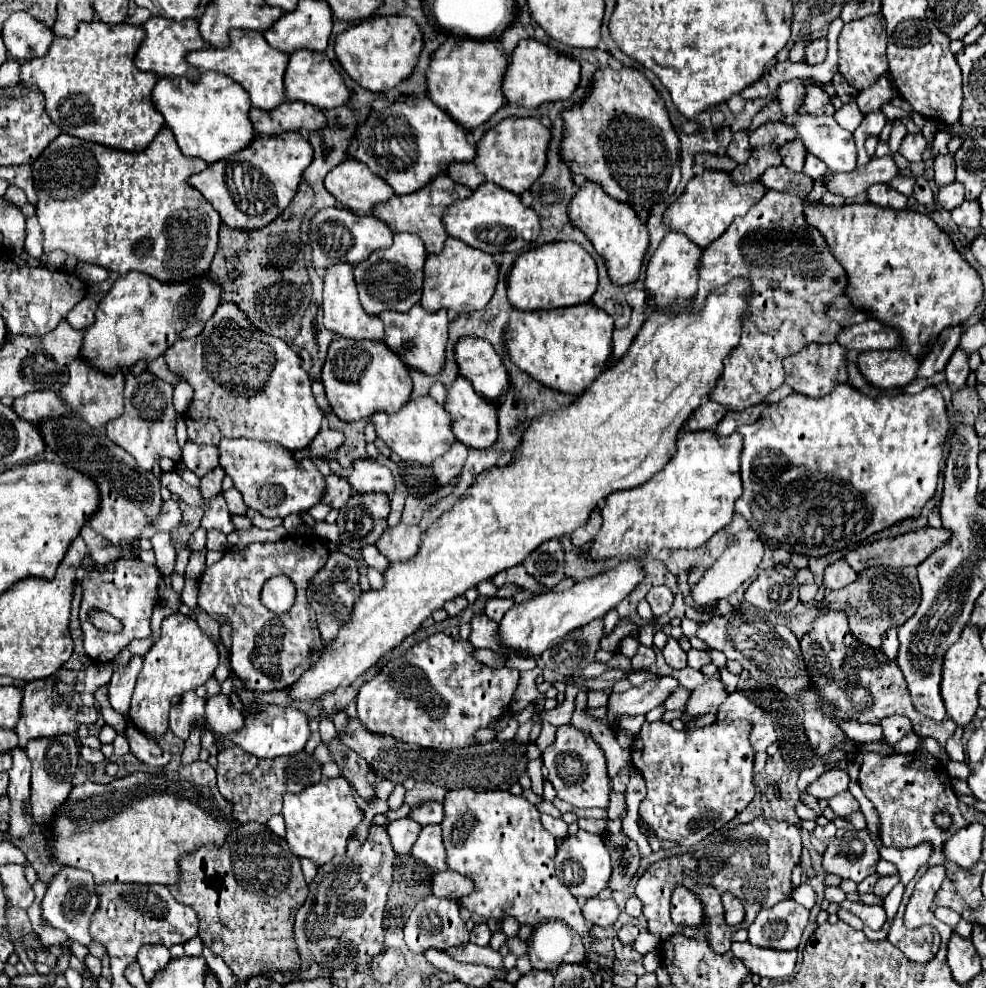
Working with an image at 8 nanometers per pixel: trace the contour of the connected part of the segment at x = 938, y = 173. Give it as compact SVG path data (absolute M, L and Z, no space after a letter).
M937 155L935 157L935 183L937 187L949 185L955 181L955 161L951 155Z

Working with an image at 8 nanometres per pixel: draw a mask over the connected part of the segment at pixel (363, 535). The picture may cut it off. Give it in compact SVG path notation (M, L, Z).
M355 493L339 509L341 541L353 549L373 545L385 531L389 515L389 497L383 493Z

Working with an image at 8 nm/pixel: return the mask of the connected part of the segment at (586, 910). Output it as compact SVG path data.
M587 899L585 907L583 907L583 915L587 919L587 923L591 925L599 925L599 927L609 927L617 921L619 917L619 907L613 899Z

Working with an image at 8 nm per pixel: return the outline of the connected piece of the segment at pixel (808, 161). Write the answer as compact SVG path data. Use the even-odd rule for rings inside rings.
M807 153L805 155L805 169L803 169L803 173L809 175L811 179L819 179L821 175L827 173L827 165L821 159L815 159L815 155Z

